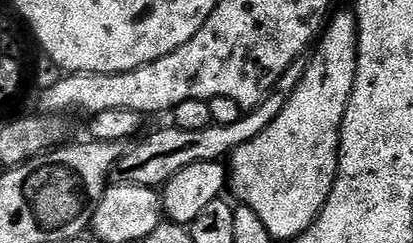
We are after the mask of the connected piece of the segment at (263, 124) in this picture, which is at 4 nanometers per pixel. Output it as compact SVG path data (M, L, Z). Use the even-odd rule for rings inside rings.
M306 56L298 57L289 67L289 71L285 71L285 75L281 75L281 79L276 83L269 96L256 109L248 110L237 123L225 125L213 123L202 131L181 131L174 127L166 127L167 129L159 129L156 133L149 134L150 132L148 132L146 136L136 140L130 146L132 149L128 148L124 152L121 160L115 164L114 176L120 182L129 185L162 187L166 185L170 177L177 175L177 171L181 171L193 163L224 160L234 153L241 143L255 139L269 127L270 123L273 123L277 115L281 115L281 107L285 107L285 103L293 95L297 83L301 83L307 70L307 63Z

